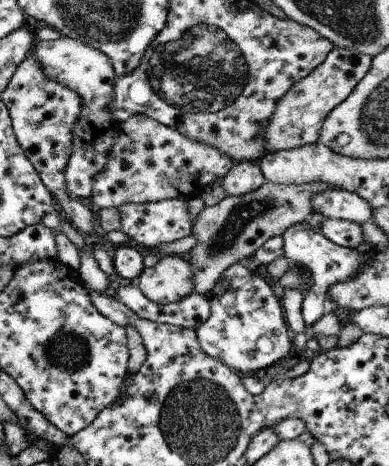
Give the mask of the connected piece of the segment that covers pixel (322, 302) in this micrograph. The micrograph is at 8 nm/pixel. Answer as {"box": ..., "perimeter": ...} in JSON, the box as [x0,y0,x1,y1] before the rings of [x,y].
{"box":[281,221,368,327],"perimeter":[[[306,221],[294,224],[281,236],[283,241],[283,256],[292,264],[305,265],[311,273],[312,287],[303,294],[302,319],[309,327],[325,316],[329,309],[327,290],[336,282],[345,282],[353,278],[359,271],[360,266],[365,263],[368,255],[360,255],[357,250],[342,247],[328,241],[319,232],[311,228]]]}

